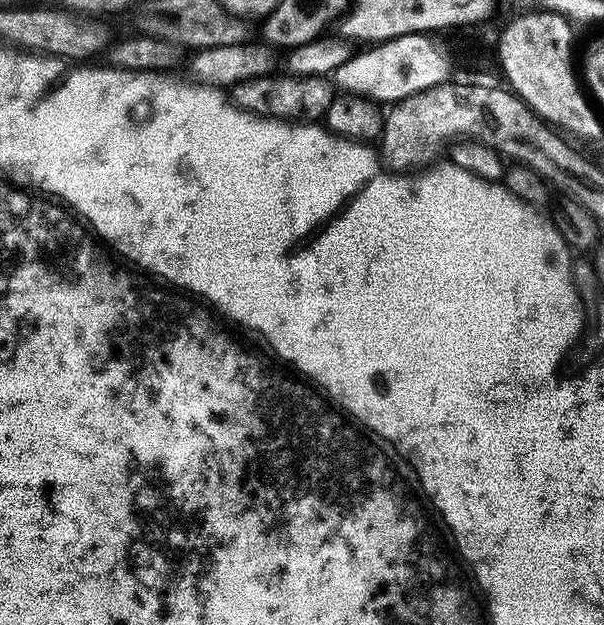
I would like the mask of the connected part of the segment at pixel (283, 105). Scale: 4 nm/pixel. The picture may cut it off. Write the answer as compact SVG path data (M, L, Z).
M269 74L254 77L252 79L239 80L230 88L230 100L243 112L249 112L255 116L268 116L271 120L290 120L293 122L320 122L330 110L330 102L334 99L334 88L325 77L322 76L294 76L283 74L276 76Z

